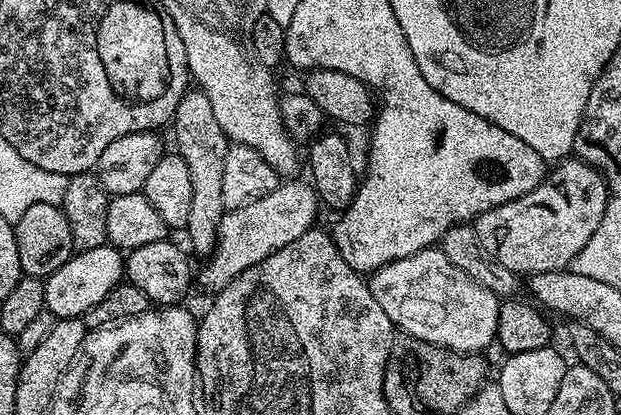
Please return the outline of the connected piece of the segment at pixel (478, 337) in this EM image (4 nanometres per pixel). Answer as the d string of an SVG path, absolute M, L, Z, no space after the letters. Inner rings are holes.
M439 248L418 250L417 253L405 256L401 260L385 264L370 275L369 285L373 292L373 300L381 304L381 309L384 310L385 316L389 316L392 327L399 329L400 326L404 335L425 340L429 344L447 346L460 354L486 351L486 346L495 342L500 295L494 294L492 290L461 272L461 268L454 267Z

